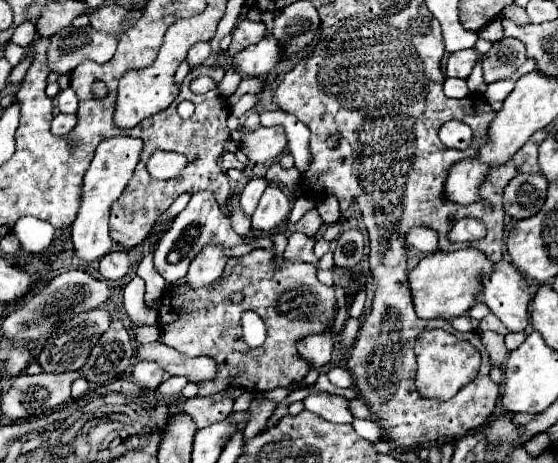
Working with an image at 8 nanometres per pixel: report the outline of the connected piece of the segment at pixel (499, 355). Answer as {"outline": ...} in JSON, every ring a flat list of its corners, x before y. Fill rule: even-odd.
{"outline":[[485,331,481,337,483,337,483,343,485,343,487,351,489,351,491,365,503,365,505,359,507,359,507,347,505,347,503,335,493,333,493,331]]}

